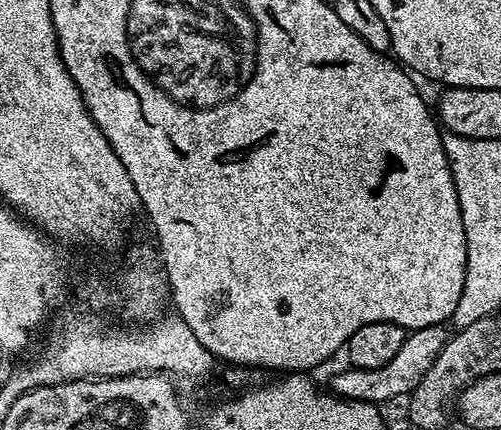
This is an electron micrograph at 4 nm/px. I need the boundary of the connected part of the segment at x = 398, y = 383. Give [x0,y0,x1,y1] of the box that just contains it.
[330,325,447,405]

